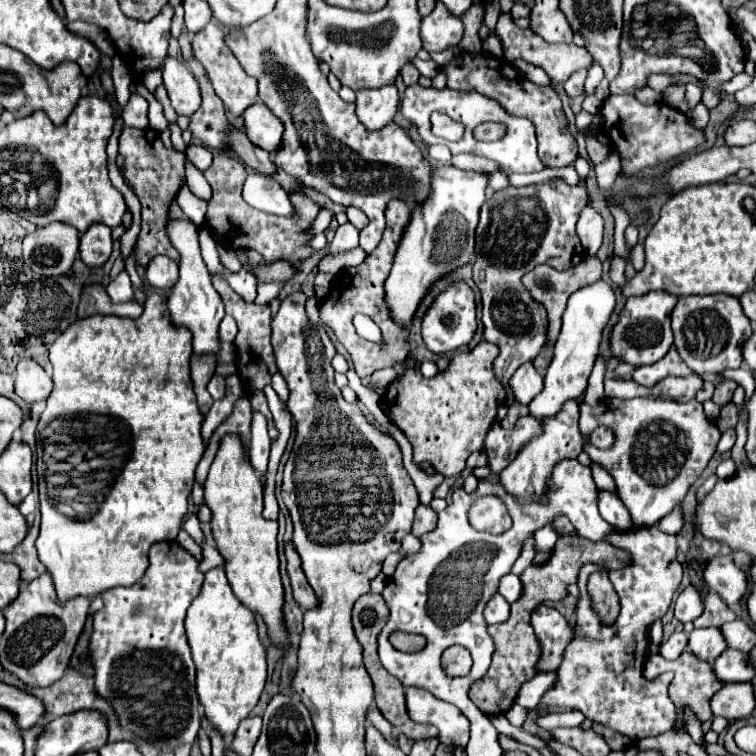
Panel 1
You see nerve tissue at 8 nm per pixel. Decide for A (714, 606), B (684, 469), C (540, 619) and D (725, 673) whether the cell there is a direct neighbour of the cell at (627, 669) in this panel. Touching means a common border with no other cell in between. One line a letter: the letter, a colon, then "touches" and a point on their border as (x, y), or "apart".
A: apart
B: touches (644, 527)
C: touches (564, 647)
D: apart

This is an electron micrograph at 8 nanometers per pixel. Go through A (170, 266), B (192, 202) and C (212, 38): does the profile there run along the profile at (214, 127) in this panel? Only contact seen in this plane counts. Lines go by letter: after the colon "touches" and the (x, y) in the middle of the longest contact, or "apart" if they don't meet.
A: apart
B: apart
C: touches (211, 83)

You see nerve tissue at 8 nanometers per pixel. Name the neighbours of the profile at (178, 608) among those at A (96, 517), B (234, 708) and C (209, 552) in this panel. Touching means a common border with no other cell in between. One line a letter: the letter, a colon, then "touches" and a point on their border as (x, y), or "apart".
A: touches (146, 569)
B: touches (186, 613)
C: touches (200, 569)

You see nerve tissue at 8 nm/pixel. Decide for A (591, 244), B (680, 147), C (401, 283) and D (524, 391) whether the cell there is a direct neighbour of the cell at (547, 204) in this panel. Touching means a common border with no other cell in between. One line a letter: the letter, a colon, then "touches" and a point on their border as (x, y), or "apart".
A: touches (576, 232)
B: apart
C: touches (474, 233)
D: touches (512, 375)

